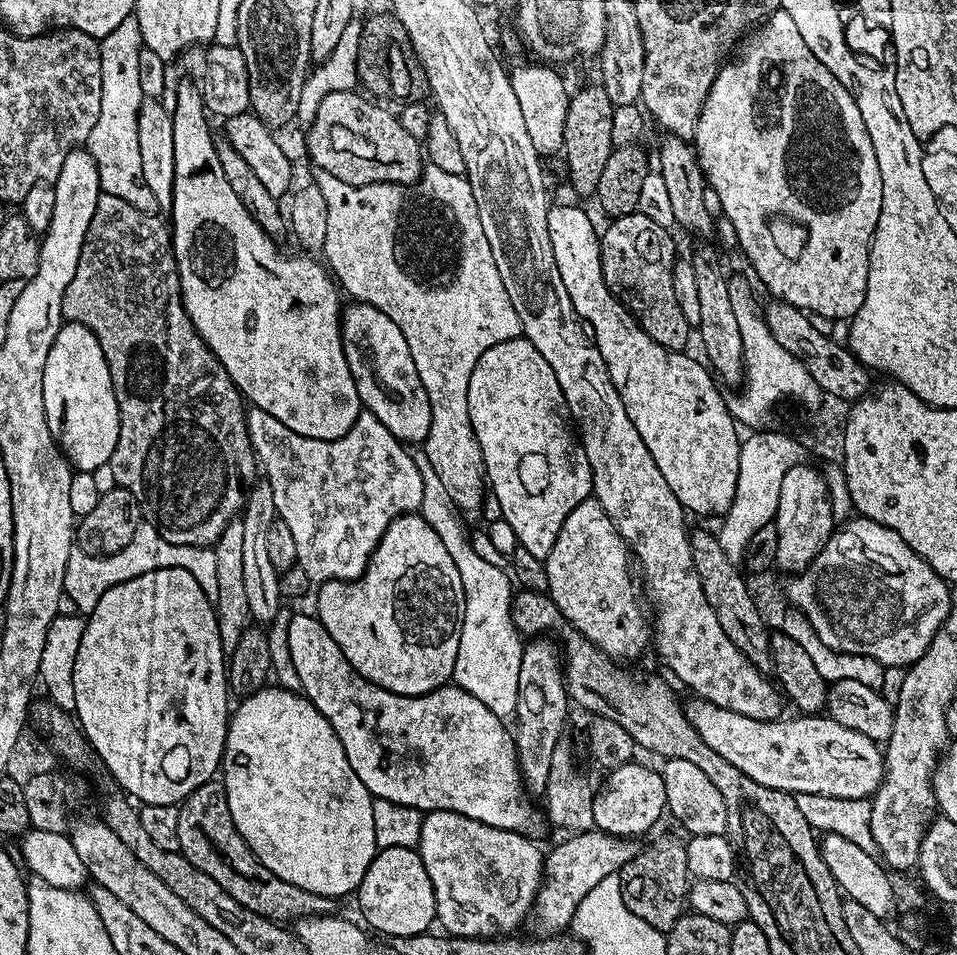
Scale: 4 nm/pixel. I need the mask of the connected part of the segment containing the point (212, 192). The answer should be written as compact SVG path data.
M188 80L182 81L176 88L176 105L171 105L170 111L174 126L174 194L170 209L170 215L172 215L170 231L172 233L172 252L176 255L176 269L180 279L180 296L184 300L186 314L192 325L196 327L196 333L218 358L218 362L224 367L226 374L235 382L241 397L251 407L266 410L266 414L278 418L278 422L282 422L282 426L294 430L294 434L302 434L306 438L314 438L315 440L342 438L360 417L362 405L358 386L354 382L354 374L350 374L350 366L346 362L346 354L344 353L344 343L340 333L342 319L340 296L342 297L342 292L337 281L333 279L329 269L319 259L317 259L318 261L316 258L308 258L312 260L287 260L282 253L276 252L277 241L265 234L262 226L258 226L258 222L254 222L250 210L246 210L242 198L238 198L238 194L234 194L234 190L230 190L230 182L226 182L226 173L222 171L222 162L218 162L214 132L208 129L209 117L206 115L203 91L197 85L195 88Z

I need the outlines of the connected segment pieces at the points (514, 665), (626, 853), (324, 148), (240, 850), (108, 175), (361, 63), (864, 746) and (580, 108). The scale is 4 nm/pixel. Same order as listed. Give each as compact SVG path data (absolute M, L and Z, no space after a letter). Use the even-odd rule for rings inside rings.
M423 450L417 451L415 457L418 474L422 476L419 515L424 517L430 530L438 534L442 546L446 546L447 552L450 553L450 558L454 558L454 566L458 566L458 574L464 587L464 621L452 680L458 682L459 687L474 694L474 698L478 698L486 707L495 709L496 675L515 678L518 666L522 666L524 653L525 641L512 621L514 584L504 568L491 565L474 550L470 532L464 529L465 517L461 516L454 506L454 498L450 498L446 486L438 479L434 466L430 466L430 458L426 458Z
M599 830L578 832L569 835L551 853L544 858L544 880L540 883L540 893L532 904L530 925L537 937L555 936L563 933L572 923L572 915L598 882L607 876L615 876L620 869L635 858L638 844L635 839L611 836Z
M328 90L323 93L324 96L320 100L320 105L316 108L316 117L312 120L312 129L308 132L308 152L312 155L313 165L316 168L321 168L322 170L326 170L330 174L334 174L334 178L338 178L342 182L349 183L350 186L356 187L364 187L367 184L397 184L399 186L408 186L405 184L415 185L417 181L421 179L420 171L422 173L426 168L426 152L422 147L421 141L418 141L414 138L413 135L409 133L402 126L402 122L400 121L399 115L395 111L387 112L385 105L383 103L377 102L375 99L369 98L367 95L361 94L356 90Z
M219 779L207 780L195 788L185 800L180 801L178 807L180 852L194 862L198 870L210 874L210 878L214 878L214 882L218 882L218 886L234 898L234 902L242 902L246 910L254 910L254 914L262 914L267 920L277 922L295 922L306 916L331 916L337 911L337 901L333 897L302 890L262 866L250 846L246 846L242 834L238 834L234 818L230 818L226 790Z
M135 14L122 18L110 34L99 37L100 57L102 58L102 110L98 114L98 122L94 122L94 130L90 130L86 150L94 158L98 166L100 191L114 194L114 198L122 198L122 202L130 202L130 206L138 206L138 210L153 214L161 211L154 194L150 194L150 186L146 186L146 178L142 178L142 153L138 150L138 114L145 97L142 86L138 82L138 54L144 47L142 30L138 26Z
M384 10L359 25L358 58L356 59L356 79L359 87L369 97L380 102L400 100L399 102L427 101L430 96L426 70L416 59L408 42L406 26L398 22L391 11Z
M692 698L689 704L683 705L683 709L688 715L690 726L698 730L702 742L706 742L710 750L722 754L730 766L738 766L746 778L754 778L758 786L770 786L770 790L782 790L789 794L800 792L840 799L862 799L871 797L884 781L884 753L881 745L866 738L866 734L858 734L858 730L838 726L838 722L834 722L827 714L796 714L793 720L755 720L699 698Z
M603 86L584 88L581 92L573 91L566 110L566 130L564 131L564 147L562 157L568 163L568 180L572 188L580 196L591 197L598 186L598 178L602 178L602 170L606 167L606 158L612 153L612 128L614 114L613 105Z

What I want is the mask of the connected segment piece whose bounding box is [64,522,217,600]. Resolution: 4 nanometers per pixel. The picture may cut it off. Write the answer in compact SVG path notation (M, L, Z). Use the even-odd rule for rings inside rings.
M141 522L138 530L134 530L134 538L130 538L130 542L112 556L92 556L88 552L72 551L66 566L64 586L68 590L92 588L91 595L97 597L103 594L104 589L114 586L119 580L129 580L138 574L146 574L150 570L186 572L209 599L212 600L217 594L216 562L213 549L208 546L187 547L184 544L166 542L158 534L155 526L147 522Z

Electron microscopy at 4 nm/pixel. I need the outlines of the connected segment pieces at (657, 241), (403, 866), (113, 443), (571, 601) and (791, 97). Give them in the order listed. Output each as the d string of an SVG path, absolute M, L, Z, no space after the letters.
M635 211L625 216L615 217L608 229L599 233L600 257L602 258L602 278L606 278L606 286L610 294L617 296L628 307L628 311L639 320L642 330L650 334L658 346L666 346L671 352L683 352L689 346L688 332L690 326L682 315L682 309L678 307L678 298L674 298L674 274L672 266L678 259L676 244L672 241L672 232L669 229L658 226L646 214Z
M386 847L379 849L367 867L356 891L358 908L371 931L386 934L385 937L406 937L427 931L435 921L436 899L433 883L426 873L417 849Z
M61 323L54 346L46 354L42 398L50 434L59 444L64 459L77 472L99 473L99 468L107 465L118 446L120 419L102 346L98 346L98 338L86 326Z
M589 498L578 502L578 506L570 510L566 522L562 522L562 530L558 530L554 550L550 550L545 563L546 574L549 576L547 595L551 596L560 613L587 640L617 662L632 662L628 660L638 659L650 648L650 616L644 613L645 601L636 600L636 584L632 581L628 560L630 564L628 543L618 534L614 522L610 522L600 503Z
M777 10L759 25L756 34L752 45L740 57L737 55L729 59L714 80L714 86L710 86L710 94L702 106L698 130L694 137L696 157L706 177L707 187L713 188L718 199L722 201L723 219L732 223L736 240L740 243L745 258L752 263L757 278L764 283L769 297L784 300L790 306L800 308L816 318L825 316L828 320L848 322L860 310L866 298L870 270L868 250L872 246L874 230L878 226L878 214L882 214L884 191L882 174L878 170L878 158L874 158L874 146L870 142L870 134L866 134L866 122L862 122L862 113L858 111L850 90L846 90L846 86L842 86L842 82L838 82L838 78L834 78L834 74L830 74L830 70L826 70L826 66L822 66L818 58L814 58L814 50L806 46L794 18L790 18L790 14L783 10Z

